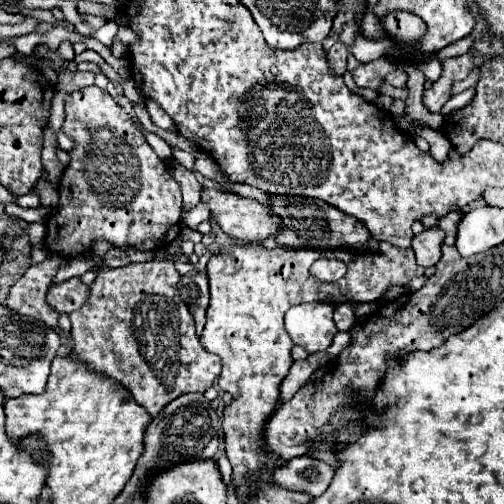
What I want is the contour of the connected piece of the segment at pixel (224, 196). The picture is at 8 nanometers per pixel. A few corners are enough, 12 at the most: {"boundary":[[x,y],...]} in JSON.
{"boundary":[[202,190],[220,228],[242,242],[280,232],[272,210],[224,190]]}

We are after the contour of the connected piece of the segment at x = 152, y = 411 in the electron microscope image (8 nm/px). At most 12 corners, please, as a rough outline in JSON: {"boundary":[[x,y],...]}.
{"boundary":[[170,260],[100,268],[70,354],[158,416],[220,376]]}

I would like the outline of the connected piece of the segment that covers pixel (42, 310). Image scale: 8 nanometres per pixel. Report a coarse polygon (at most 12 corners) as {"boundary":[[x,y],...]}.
{"boundary":[[54,254],[10,288],[4,306],[56,326],[46,294],[62,261]]}

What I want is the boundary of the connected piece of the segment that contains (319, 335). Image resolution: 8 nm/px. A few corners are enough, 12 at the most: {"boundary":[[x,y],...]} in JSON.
{"boundary":[[310,302],[286,312],[294,344],[324,352],[336,334],[332,304]]}

